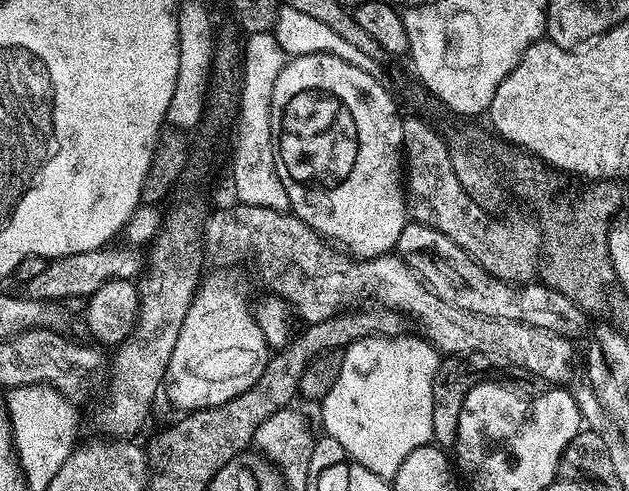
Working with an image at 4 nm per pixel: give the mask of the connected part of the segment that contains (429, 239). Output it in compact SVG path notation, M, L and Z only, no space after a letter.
M408 221L401 230L395 247L399 258L423 279L442 301L456 309L490 319L516 320L521 323L546 328L567 339L575 339L588 327L587 314L558 290L539 282L516 286L492 277L470 255L466 254L451 238L423 223Z

